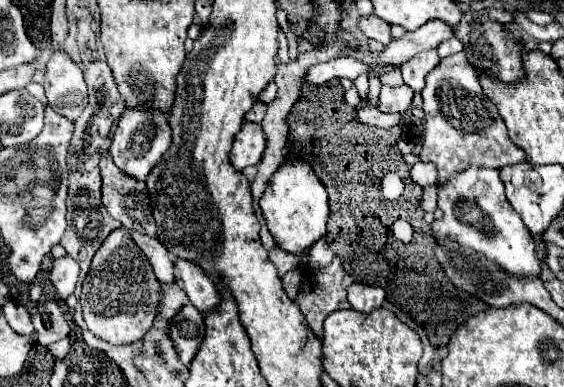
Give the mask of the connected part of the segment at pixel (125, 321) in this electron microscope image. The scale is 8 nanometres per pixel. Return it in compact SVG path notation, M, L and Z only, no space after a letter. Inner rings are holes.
M124 229L112 231L104 247L96 251L88 279L82 283L80 305L88 329L110 345L126 345L140 341L150 329L158 303L160 303L160 283L146 255L128 239Z

